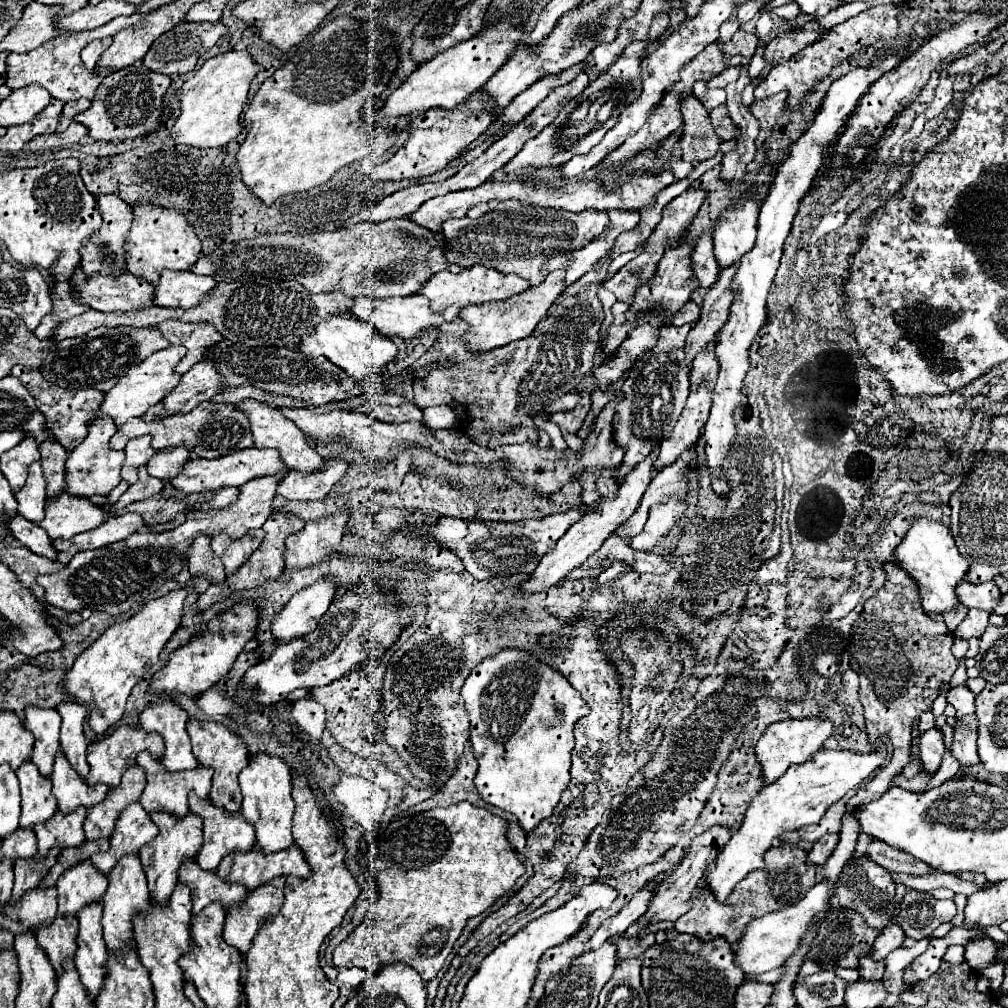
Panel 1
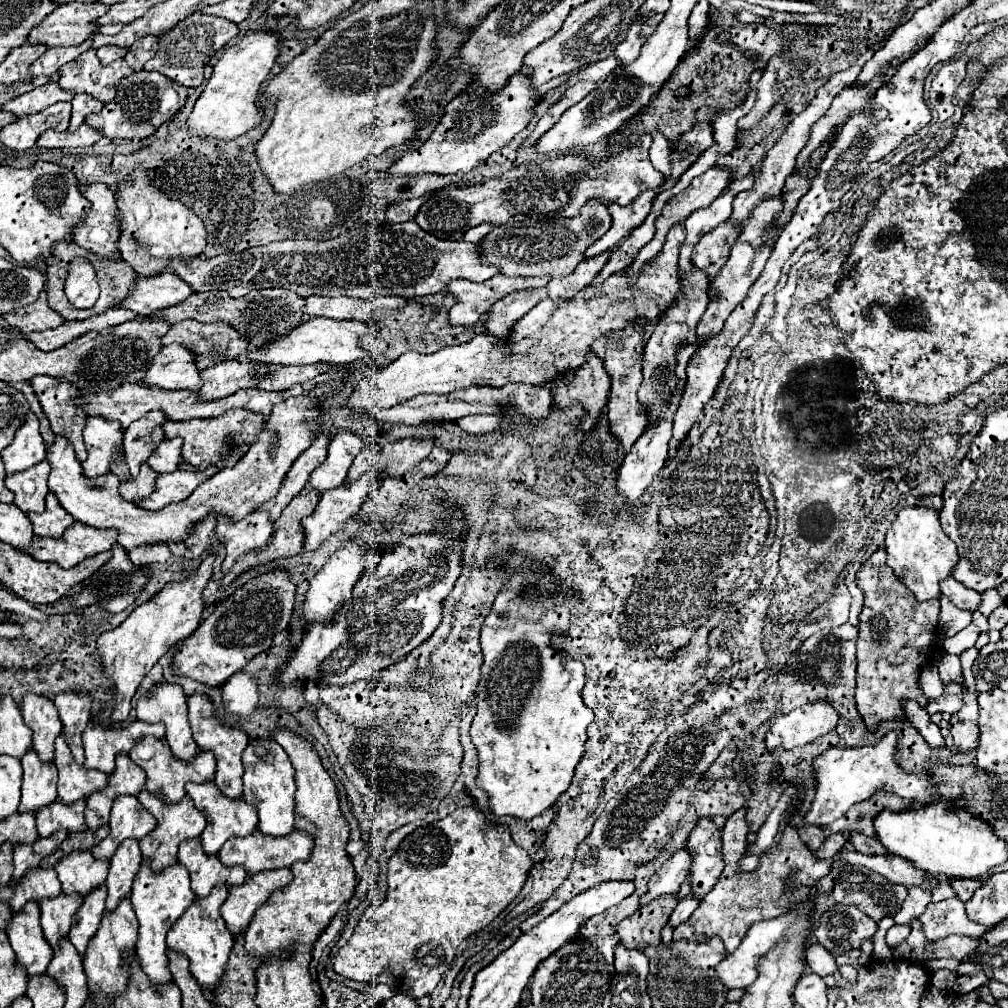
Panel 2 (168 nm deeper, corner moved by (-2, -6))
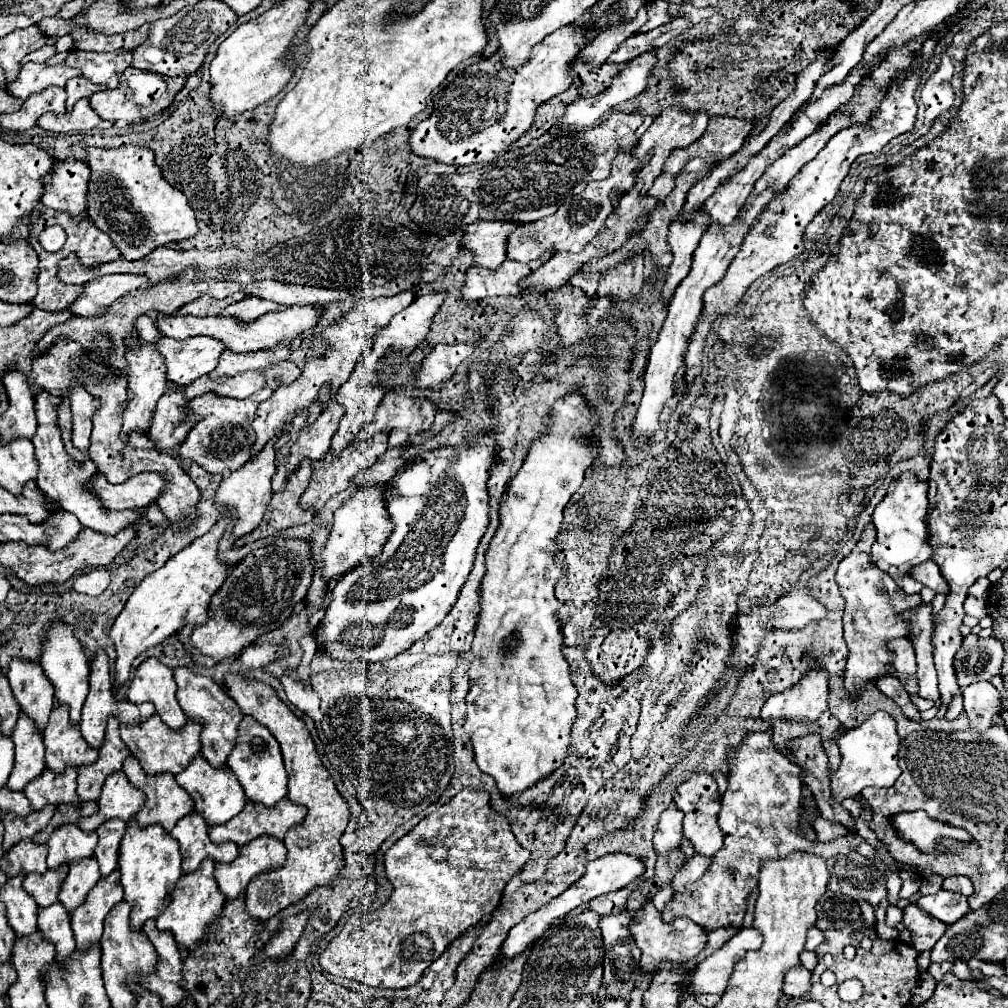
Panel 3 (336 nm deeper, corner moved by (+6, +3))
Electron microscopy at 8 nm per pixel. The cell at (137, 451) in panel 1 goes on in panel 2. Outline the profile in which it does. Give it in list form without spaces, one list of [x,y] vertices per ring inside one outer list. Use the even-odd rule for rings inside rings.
[[[150,412],[142,420],[130,424],[124,430],[124,452],[126,452],[126,464],[130,468],[132,478],[138,476],[140,464],[148,460],[148,456],[154,452],[154,448],[164,440],[162,424],[166,422],[162,412]]]

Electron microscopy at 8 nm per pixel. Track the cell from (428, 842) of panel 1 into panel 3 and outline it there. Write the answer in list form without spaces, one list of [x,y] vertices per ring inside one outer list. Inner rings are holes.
[[[480,789],[460,791],[386,851],[386,877],[394,885],[388,903],[376,911],[354,913],[320,955],[320,967],[330,975],[354,979],[370,987],[406,989],[414,985],[424,969],[428,969],[454,939],[462,937],[468,929],[476,927],[484,915],[496,909],[506,883],[528,859],[530,851],[516,841],[508,819],[492,811],[490,795]]]

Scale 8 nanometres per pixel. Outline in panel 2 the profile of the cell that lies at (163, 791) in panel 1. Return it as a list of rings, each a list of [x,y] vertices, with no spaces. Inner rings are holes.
[[[146,736],[144,740],[140,740],[129,752],[129,756],[133,762],[140,764],[140,768],[146,772],[146,776],[148,776],[146,790],[150,794],[158,796],[166,804],[180,802],[186,796],[186,788],[184,788],[186,782],[194,780],[196,784],[202,784],[202,782],[214,780],[214,772],[216,772],[216,760],[210,752],[198,752],[192,762],[182,762],[182,760],[172,756],[172,752],[164,740],[158,740],[152,736]]]

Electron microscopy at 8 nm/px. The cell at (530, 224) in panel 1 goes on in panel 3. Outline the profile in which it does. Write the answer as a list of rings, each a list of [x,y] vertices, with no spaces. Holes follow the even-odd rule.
[[[618,151],[618,155],[612,161],[612,175],[604,181],[588,183],[582,193],[578,193],[570,203],[564,203],[558,207],[558,211],[546,219],[538,219],[534,223],[524,223],[516,229],[516,233],[510,235],[508,241],[508,259],[514,261],[532,261],[538,259],[542,251],[554,249],[554,251],[568,251],[578,253],[584,245],[588,245],[600,231],[606,217],[614,211],[614,205],[610,201],[610,195],[614,191],[630,191],[634,187],[634,171],[638,171],[638,159],[634,159],[632,153]]]

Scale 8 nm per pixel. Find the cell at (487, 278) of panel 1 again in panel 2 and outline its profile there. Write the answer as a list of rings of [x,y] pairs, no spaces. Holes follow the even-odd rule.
[[[498,274],[486,282],[452,280],[446,294],[452,294],[456,304],[448,310],[448,324],[472,326],[492,308],[494,302],[518,290],[542,288],[548,284],[548,280],[550,278],[508,278],[504,274]]]

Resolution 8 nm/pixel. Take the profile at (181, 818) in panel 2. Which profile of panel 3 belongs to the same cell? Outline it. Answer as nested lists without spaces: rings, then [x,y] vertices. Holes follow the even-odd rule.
[[[134,755],[126,757],[126,763],[122,767],[122,771],[128,775],[130,783],[140,787],[146,793],[146,803],[144,807],[138,811],[138,823],[148,827],[148,825],[162,825],[166,831],[172,831],[172,827],[176,825],[178,819],[182,819],[184,815],[194,811],[194,801],[192,797],[176,783],[174,775],[146,775],[142,771],[142,765],[138,763],[138,759],[134,759]]]

